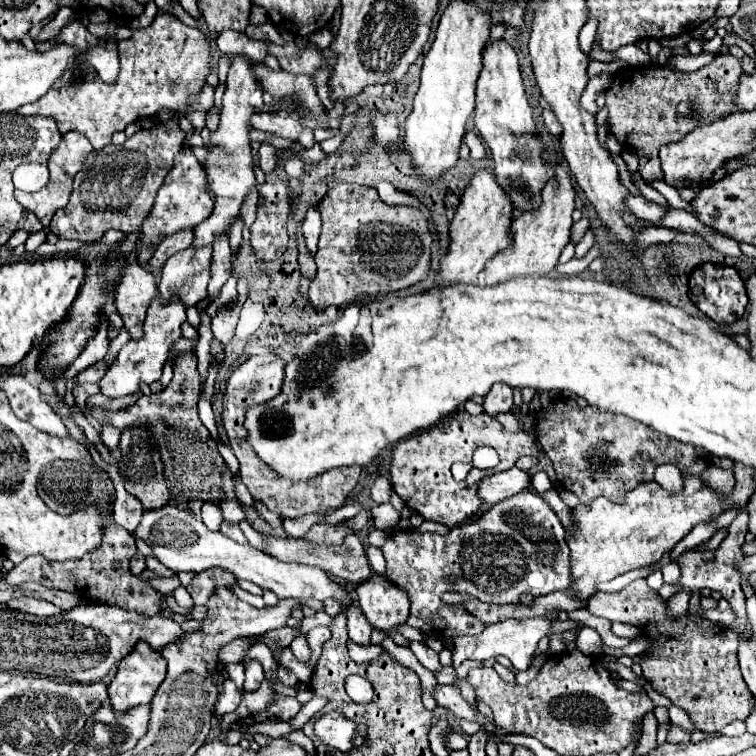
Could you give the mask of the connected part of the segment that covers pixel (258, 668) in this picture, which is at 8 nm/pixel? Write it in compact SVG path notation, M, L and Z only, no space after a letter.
M247 660L245 662L245 690L251 690L251 688L259 688L265 672L263 672L263 666L259 660Z

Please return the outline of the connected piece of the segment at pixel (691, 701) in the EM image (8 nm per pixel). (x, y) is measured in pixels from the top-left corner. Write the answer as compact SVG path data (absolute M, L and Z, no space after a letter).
M635 580L619 592L597 592L587 610L611 622L635 624L649 632L649 658L641 662L643 678L651 688L671 700L673 706L685 710L697 730L717 732L733 720L745 720L751 714L751 692L743 680L737 650L739 639L725 626L717 626L701 616L667 616L667 604L653 592L647 582Z

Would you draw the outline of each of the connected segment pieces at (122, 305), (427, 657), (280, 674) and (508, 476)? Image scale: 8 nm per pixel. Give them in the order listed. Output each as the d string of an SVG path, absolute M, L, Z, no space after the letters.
M137 260L127 262L123 268L123 276L115 288L115 310L123 318L125 330L129 332L131 340L143 338L143 320L155 296L155 276Z
M411 642L409 648L413 650L413 654L417 656L417 660L419 660L427 670L431 670L431 672L439 672L439 670L443 668L441 662L439 662L439 654L433 652L425 642Z
M277 664L277 674L275 674L275 678L277 678L279 684L283 684L283 686L287 686L287 688L297 688L297 686L301 684L301 680L299 680L293 672L289 672L285 666L281 666L281 664Z
M511 468L505 472L491 474L477 484L477 496L485 504L497 504L509 496L515 496L515 492L521 492L531 482L531 476L519 468Z

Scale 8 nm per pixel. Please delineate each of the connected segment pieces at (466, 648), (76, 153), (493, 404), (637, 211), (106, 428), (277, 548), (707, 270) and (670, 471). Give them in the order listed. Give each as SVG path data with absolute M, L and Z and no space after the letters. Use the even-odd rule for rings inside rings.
M533 616L527 620L505 620L493 626L487 626L479 636L457 636L451 638L449 642L453 644L451 648L451 660L453 660L453 668L457 668L461 662L465 660L487 660L487 658L495 658L495 656L505 656L511 660L511 664L519 670L527 670L531 656L537 652L537 642L547 636L551 622L557 620L557 616L551 618L543 618L543 616Z
M67 132L67 134L63 134L61 144L53 150L53 154L49 158L49 164L47 164L49 166L49 182L47 182L47 186L41 188L35 194L27 194L27 192L21 192L21 190L15 190L17 202L25 210L33 212L43 226L47 226L51 222L51 216L55 214L55 210L63 208L69 202L69 196L73 192L73 178L83 168L83 162L85 162L85 158L91 152L93 152L93 146L91 146L91 142L83 134L79 134L79 132Z
M495 384L491 392L483 398L483 412L495 416L499 412L511 412L513 408L513 390L507 384Z
M629 196L627 198L627 206L631 208L631 212L641 218L641 220L647 220L651 224L659 224L663 220L663 216L667 214L667 208L665 206L657 206L649 200L645 200L643 196Z
M107 420L101 422L101 436L103 436L105 446L107 446L111 452L117 452L117 448L119 448L119 434L121 434L119 428L111 426Z
M355 534L347 536L343 546L319 546L319 544L307 544L305 540L281 540L281 538L271 538L271 536L265 536L265 538L267 538L269 554L283 562L299 562L299 564L307 564L307 566L317 566L317 568L325 570L327 574L353 582L353 584L361 584L371 578L371 566L369 566L367 554L365 554L365 546Z
M701 264L693 270L689 276L689 296L693 304L709 316L717 324L731 324L737 318L743 316L747 308L747 292L745 292L745 282L739 274L737 268L733 266L719 266L719 264ZM731 310L737 312L737 316L731 314Z
M673 464L657 466L657 470L655 470L655 482L659 482L663 488L667 488L671 492L681 492L683 490L681 470L677 466L673 466Z

